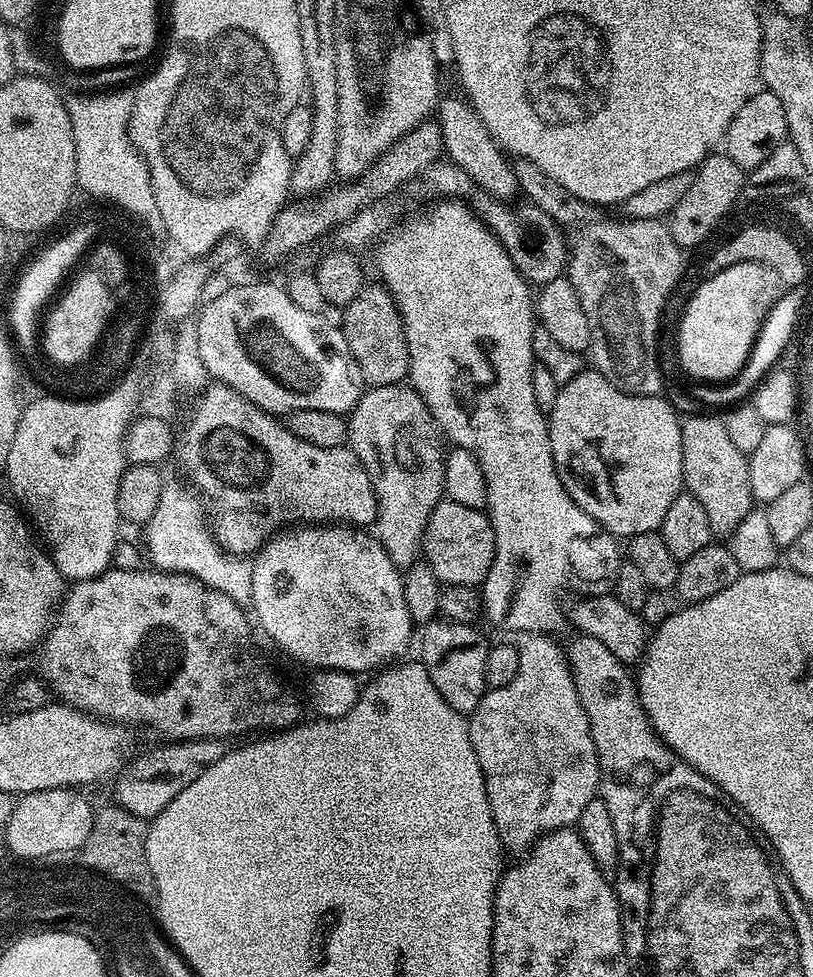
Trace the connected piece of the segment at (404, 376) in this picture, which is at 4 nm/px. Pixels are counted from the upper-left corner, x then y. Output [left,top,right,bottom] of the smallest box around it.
[342,283,408,388]

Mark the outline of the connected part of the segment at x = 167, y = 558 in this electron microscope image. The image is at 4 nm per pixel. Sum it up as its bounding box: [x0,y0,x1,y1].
[144,483,252,605]

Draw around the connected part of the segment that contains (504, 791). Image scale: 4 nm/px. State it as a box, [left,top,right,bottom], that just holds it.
[467,634,600,853]

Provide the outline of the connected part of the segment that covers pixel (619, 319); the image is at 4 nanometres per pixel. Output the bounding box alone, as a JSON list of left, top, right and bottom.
[513,159,685,396]

